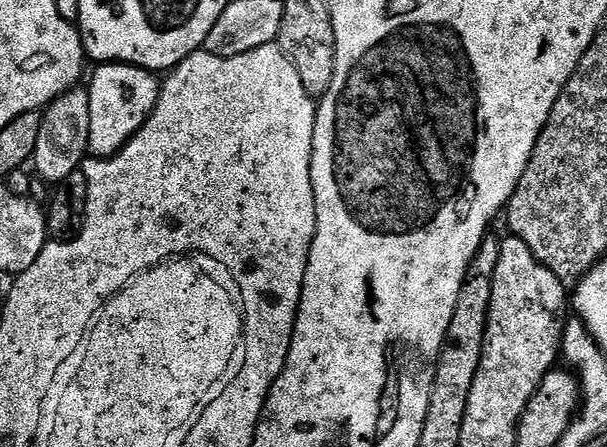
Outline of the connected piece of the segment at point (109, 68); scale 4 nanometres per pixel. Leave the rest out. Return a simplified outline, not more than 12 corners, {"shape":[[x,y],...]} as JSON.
{"shape":[[103,62],[86,87],[88,153],[109,159],[146,124],[161,82]]}

